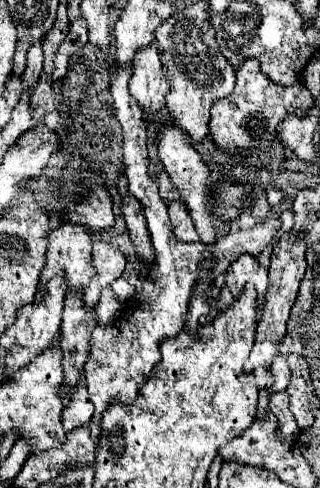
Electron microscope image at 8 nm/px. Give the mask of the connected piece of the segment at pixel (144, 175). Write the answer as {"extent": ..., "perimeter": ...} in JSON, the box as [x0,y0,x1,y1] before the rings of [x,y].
{"extent":[85,63,281,425],"perimeter":[[[111,63],[111,75],[109,75],[109,91],[111,91],[111,97],[113,97],[113,107],[115,107],[115,115],[117,115],[117,121],[121,123],[123,127],[123,161],[127,165],[125,173],[127,173],[127,179],[129,179],[129,191],[143,203],[145,207],[145,219],[147,219],[147,227],[149,227],[149,233],[151,233],[151,239],[153,239],[153,247],[155,247],[155,257],[157,257],[157,263],[155,267],[149,271],[147,279],[143,281],[143,287],[141,291],[137,291],[125,305],[123,309],[117,313],[117,317],[113,319],[113,323],[109,325],[103,325],[103,323],[97,323],[93,333],[91,333],[91,341],[89,341],[89,359],[85,363],[85,385],[87,385],[87,391],[89,391],[89,399],[91,403],[95,405],[95,413],[93,413],[93,421],[97,425],[101,425],[101,417],[103,417],[103,411],[107,411],[109,405],[113,403],[121,403],[121,405],[127,405],[131,401],[137,399],[137,391],[139,387],[149,379],[153,367],[161,361],[161,351],[159,351],[159,343],[161,339],[167,339],[167,337],[177,337],[177,333],[183,329],[183,321],[185,321],[185,315],[187,315],[187,303],[189,303],[189,297],[191,297],[191,287],[193,287],[193,281],[197,279],[197,265],[205,259],[205,257],[211,257],[211,253],[225,253],[225,257],[213,257],[213,277],[217,277],[219,273],[223,273],[233,259],[237,259],[239,255],[243,253],[249,253],[249,255],[259,255],[277,235],[279,227],[281,227],[281,221],[275,219],[275,217],[269,217],[265,221],[259,221],[253,229],[233,229],[233,233],[229,233],[227,237],[219,237],[217,243],[213,245],[213,249],[205,249],[205,245],[201,243],[195,243],[195,245],[179,245],[173,237],[173,229],[169,225],[169,215],[167,215],[167,203],[159,197],[159,191],[157,191],[157,183],[155,183],[155,177],[149,173],[149,167],[147,167],[147,161],[149,161],[149,155],[147,155],[147,123],[143,119],[143,111],[139,109],[137,101],[133,101],[133,97],[129,95],[129,79],[131,79],[131,69],[121,69],[121,71],[115,71],[115,65]]]}

